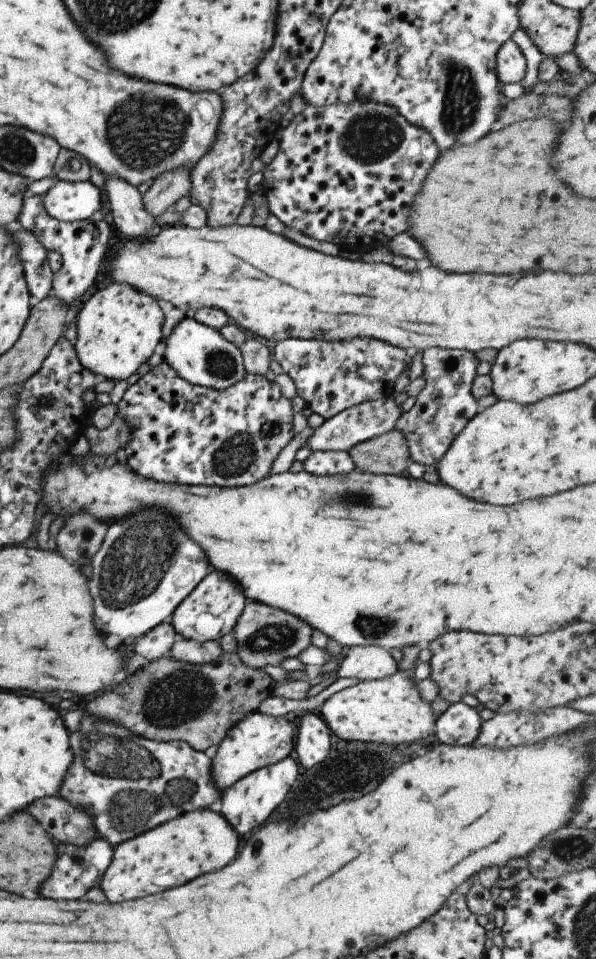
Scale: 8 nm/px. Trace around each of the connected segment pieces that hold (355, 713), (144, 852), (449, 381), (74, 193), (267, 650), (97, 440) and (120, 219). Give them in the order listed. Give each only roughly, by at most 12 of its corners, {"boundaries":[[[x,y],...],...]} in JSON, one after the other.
{"boundaries":[[[399,670],[331,694],[320,712],[341,740],[393,747],[435,727]],[[216,809],[120,842],[98,886],[121,902],[227,866],[239,838]],[[423,351],[425,385],[394,426],[434,467],[479,412],[474,353]],[[56,180],[43,195],[58,221],[87,220],[101,190],[87,181]],[[251,601],[231,630],[245,666],[278,666],[310,645],[312,629]],[[116,414],[109,427],[91,424],[87,455],[110,455],[129,439],[131,424]],[[119,177],[103,182],[116,230],[137,239],[157,225],[136,187]]]}

